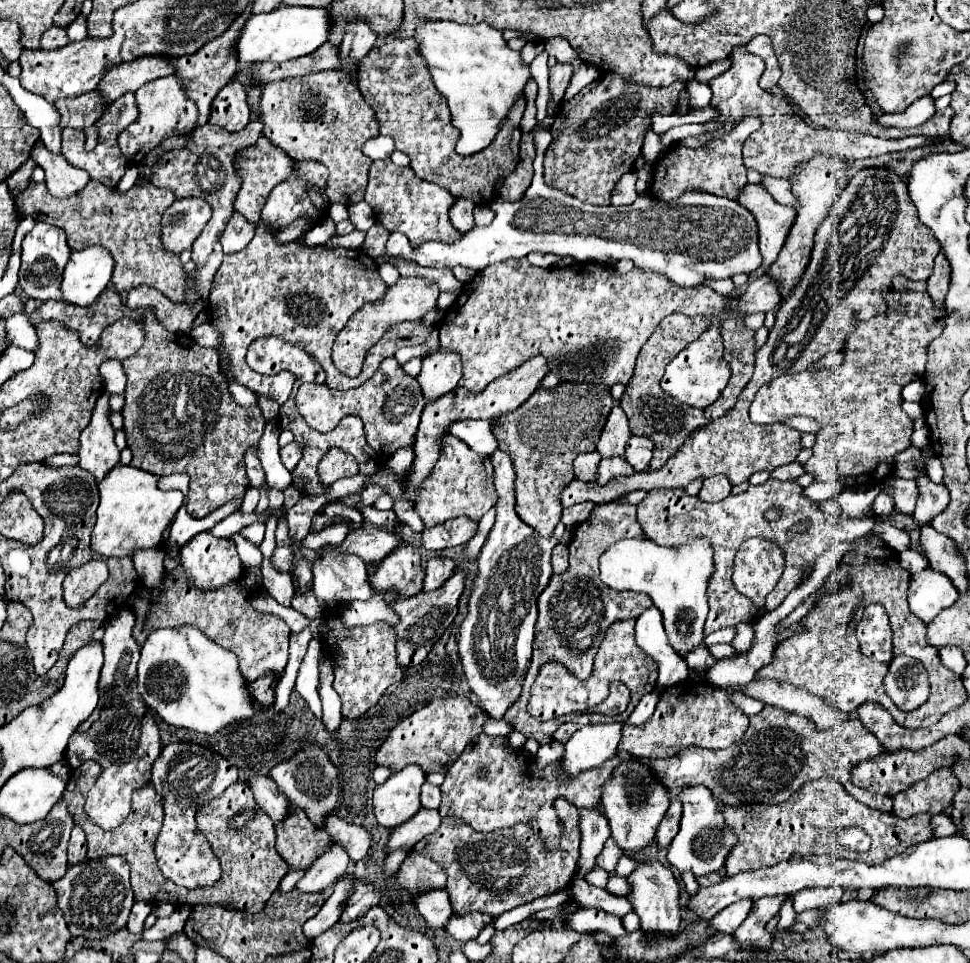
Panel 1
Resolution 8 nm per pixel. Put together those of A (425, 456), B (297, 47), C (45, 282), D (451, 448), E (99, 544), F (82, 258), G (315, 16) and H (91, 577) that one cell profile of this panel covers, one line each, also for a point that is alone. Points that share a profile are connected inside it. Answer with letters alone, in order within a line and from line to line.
A
B G
C
D
E
F
H

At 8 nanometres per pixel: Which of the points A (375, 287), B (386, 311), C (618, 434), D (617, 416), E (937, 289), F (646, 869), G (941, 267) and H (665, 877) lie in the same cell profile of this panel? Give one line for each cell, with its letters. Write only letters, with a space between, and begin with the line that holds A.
A
B
C D
E G
F H

